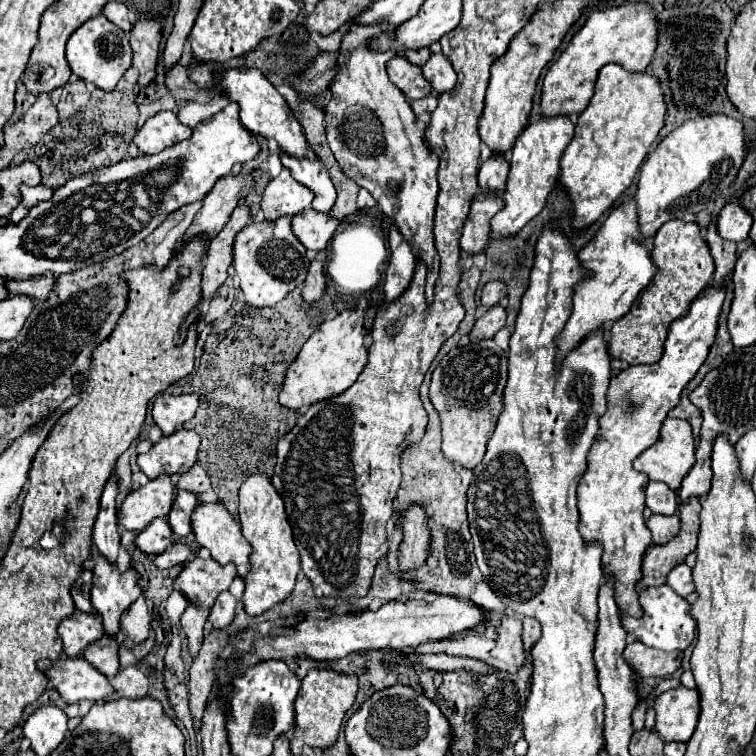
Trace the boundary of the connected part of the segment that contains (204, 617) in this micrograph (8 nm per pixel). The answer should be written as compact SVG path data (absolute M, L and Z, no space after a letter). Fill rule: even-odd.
M188 605L180 617L180 627L188 637L188 649L190 649L190 655L194 655L194 657L198 655L200 645L202 645L202 637L204 637L202 629L204 629L204 623L208 621L208 613L210 613L208 609Z

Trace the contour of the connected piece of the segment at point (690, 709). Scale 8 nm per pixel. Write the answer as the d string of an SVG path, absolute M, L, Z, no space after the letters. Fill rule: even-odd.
M676 687L664 691L656 703L656 733L670 741L688 741L694 733L698 713L700 713L700 695L698 689Z

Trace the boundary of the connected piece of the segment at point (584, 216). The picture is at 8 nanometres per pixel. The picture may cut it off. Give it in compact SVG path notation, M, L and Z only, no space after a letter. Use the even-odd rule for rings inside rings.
M610 63L600 69L594 95L580 113L574 137L560 159L560 187L572 203L572 229L594 225L600 215L632 185L638 167L648 155L658 131L664 127L666 103L658 79L648 73L628 73Z

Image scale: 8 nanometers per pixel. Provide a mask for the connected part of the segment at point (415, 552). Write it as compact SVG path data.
M420 503L408 505L402 513L402 543L398 549L398 571L408 573L422 567L430 553L430 529L426 523L426 513Z

